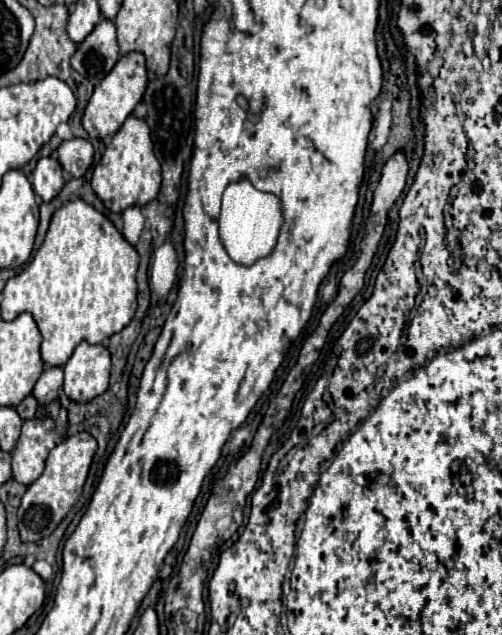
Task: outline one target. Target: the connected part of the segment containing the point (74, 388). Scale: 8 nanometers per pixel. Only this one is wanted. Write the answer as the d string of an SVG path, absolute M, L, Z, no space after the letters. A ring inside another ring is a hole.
M82 343L64 365L64 393L74 403L88 403L108 389L108 377L108 349Z

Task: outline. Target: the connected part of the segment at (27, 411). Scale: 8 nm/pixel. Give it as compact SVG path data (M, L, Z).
M28 395L28 397L26 397L26 399L16 407L16 411L18 411L18 415L20 415L20 419L22 419L22 421L28 421L28 419L34 419L36 407L38 407L36 399L34 399L32 395Z

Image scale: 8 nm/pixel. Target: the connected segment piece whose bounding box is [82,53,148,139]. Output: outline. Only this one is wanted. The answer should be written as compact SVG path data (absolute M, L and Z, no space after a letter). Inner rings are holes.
M130 53L130 55L120 57L118 67L114 67L114 71L110 71L110 75L106 75L106 79L94 89L94 93L86 105L86 111L82 117L82 125L84 125L86 133L92 139L114 137L118 133L118 129L122 127L122 123L132 115L134 107L140 103L146 83L148 83L148 77L146 77L144 55Z

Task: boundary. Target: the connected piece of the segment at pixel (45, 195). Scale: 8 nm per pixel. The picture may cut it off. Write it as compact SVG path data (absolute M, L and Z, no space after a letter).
M54 155L38 161L36 169L32 171L32 187L34 187L34 193L44 203L52 201L62 191L62 187L64 187L62 167Z

